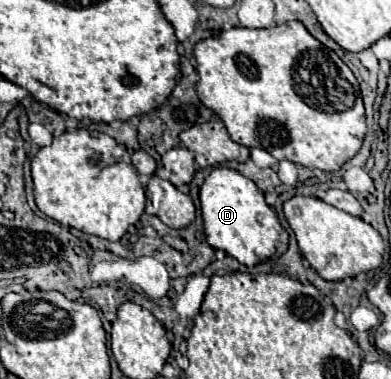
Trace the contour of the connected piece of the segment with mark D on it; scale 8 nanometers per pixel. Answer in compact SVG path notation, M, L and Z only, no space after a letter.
M214 168L200 186L200 208L204 234L214 250L222 250L240 264L252 268L258 262L278 258L288 248L288 234L266 204L258 186L232 168Z

